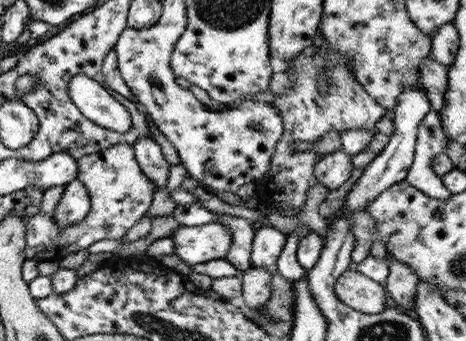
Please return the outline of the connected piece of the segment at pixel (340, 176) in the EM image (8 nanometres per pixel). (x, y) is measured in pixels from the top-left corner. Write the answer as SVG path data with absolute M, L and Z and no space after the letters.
M342 149L322 156L315 166L316 179L329 191L342 186L355 169L352 157Z

